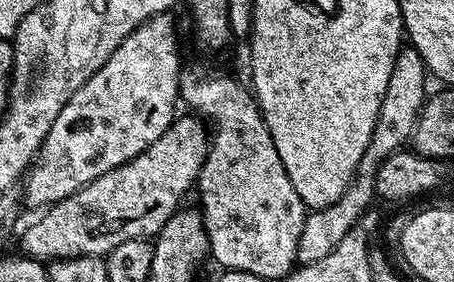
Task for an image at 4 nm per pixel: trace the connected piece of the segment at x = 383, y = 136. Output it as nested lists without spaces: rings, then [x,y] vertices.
[[[406,44],[399,50],[396,56],[396,64],[392,64],[392,76],[388,76],[388,88],[384,100],[380,100],[380,112],[376,116],[376,128],[372,128],[372,140],[368,140],[368,148],[364,148],[364,156],[358,165],[358,171],[348,184],[344,196],[336,200],[323,210],[310,210],[304,220],[304,232],[300,232],[300,244],[298,245],[298,262],[305,264],[324,260],[348,236],[348,232],[363,214],[371,209],[370,201],[375,201],[376,176],[388,160],[388,156],[397,154],[413,139],[414,132],[418,128],[418,118],[422,115],[422,107],[426,104],[428,89],[426,90],[426,78],[428,71],[426,62],[420,56],[420,52],[413,46]]]

